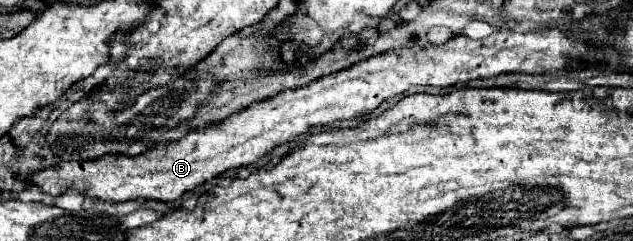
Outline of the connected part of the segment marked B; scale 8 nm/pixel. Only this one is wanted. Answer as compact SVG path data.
M557 28L535 32L535 34L533 32L519 34L519 32L511 32L511 30L497 30L483 40L471 40L467 36L455 36L441 46L427 46L427 48L421 48L417 52L415 52L415 48L397 48L397 52L391 50L393 54L371 56L371 58L367 58L367 60L363 60L363 62L359 62L359 64L355 64L343 72L323 76L323 78L311 82L309 86L303 86L297 90L283 90L281 94L277 94L269 100L257 102L257 104L249 106L247 110L225 118L217 126L205 126L201 130L193 130L177 142L153 146L147 152L133 156L133 158L109 154L109 156L101 156L95 162L67 162L63 168L57 166L57 168L47 168L47 170L35 172L29 178L29 184L37 184L43 192L47 192L51 196L59 196L65 190L75 188L81 194L89 194L89 196L95 196L101 200L111 200L111 202L125 202L125 200L173 202L173 200L181 198L185 192L201 186L203 182L219 176L225 170L253 164L257 158L271 152L277 144L285 144L285 142L295 140L299 134L307 132L311 126L333 124L333 122L341 122L341 120L355 120L363 114L369 114L387 98L407 92L409 86L413 86L413 84L429 84L429 86L447 88L447 86L453 86L457 82L467 82L467 80L475 80L475 78L493 78L493 76L499 76L503 72L539 74L539 72L555 72L555 70L579 70L579 64L573 56L585 54L589 50L591 50L591 46L587 46L581 40L573 40L573 36L563 36L563 32Z

